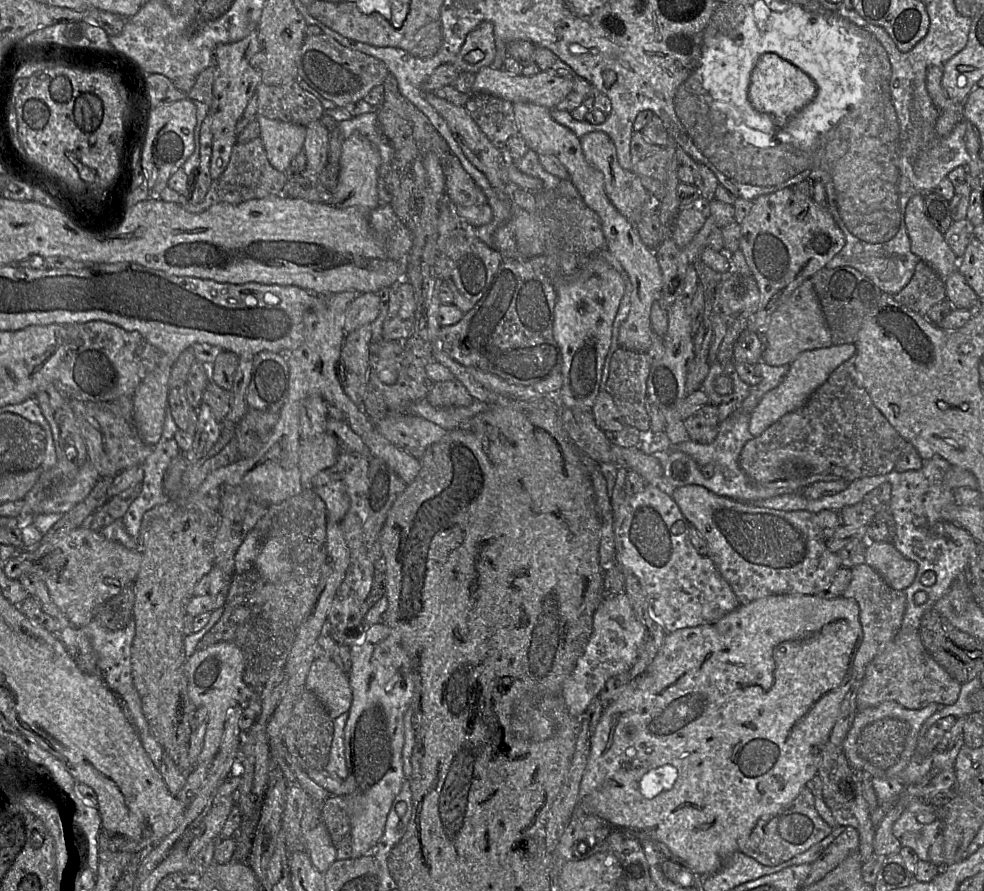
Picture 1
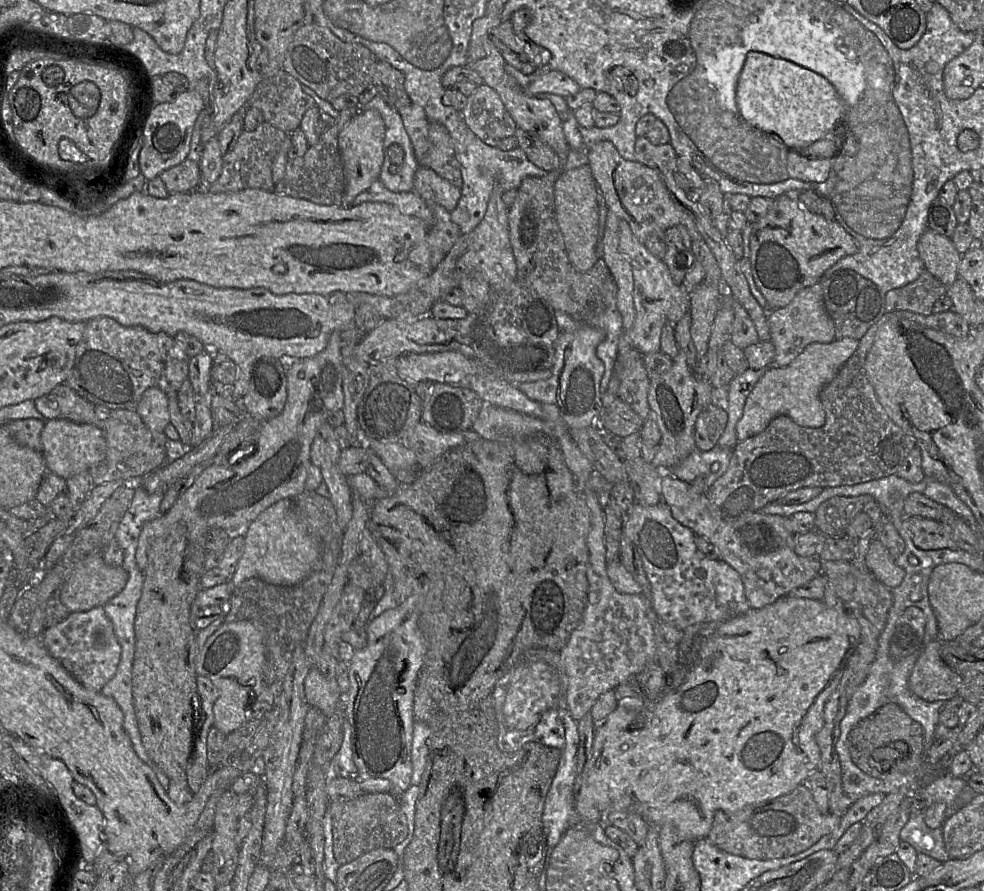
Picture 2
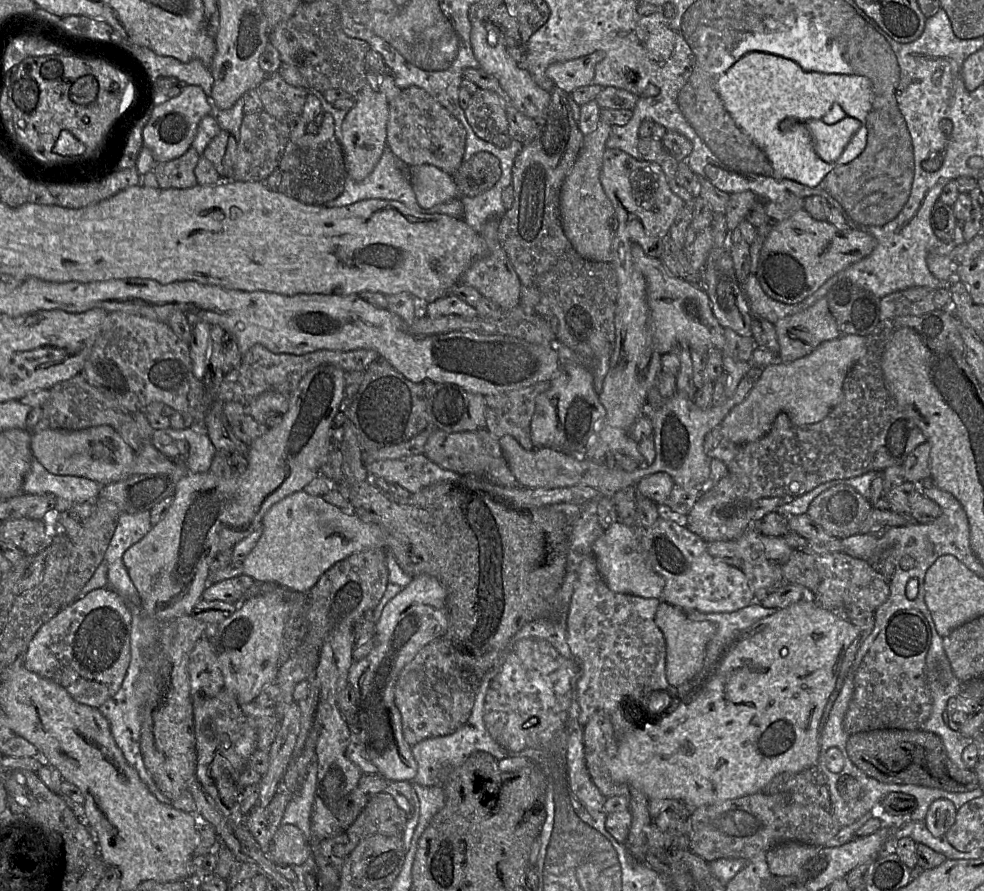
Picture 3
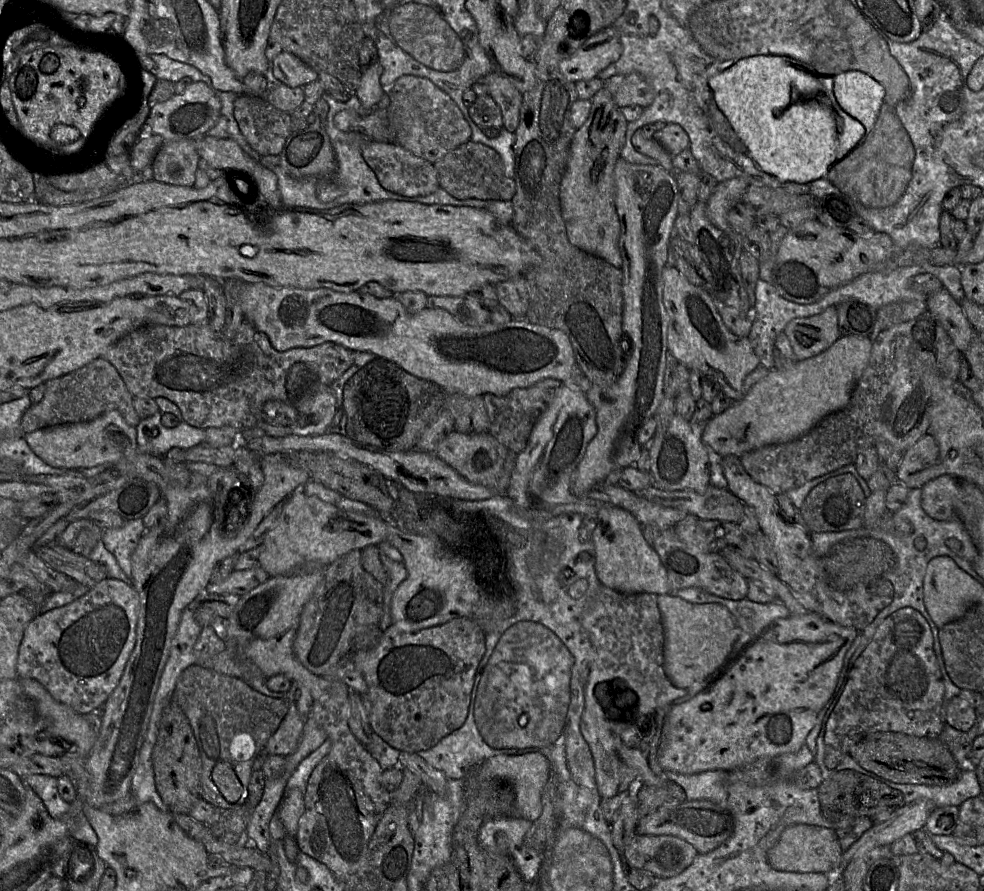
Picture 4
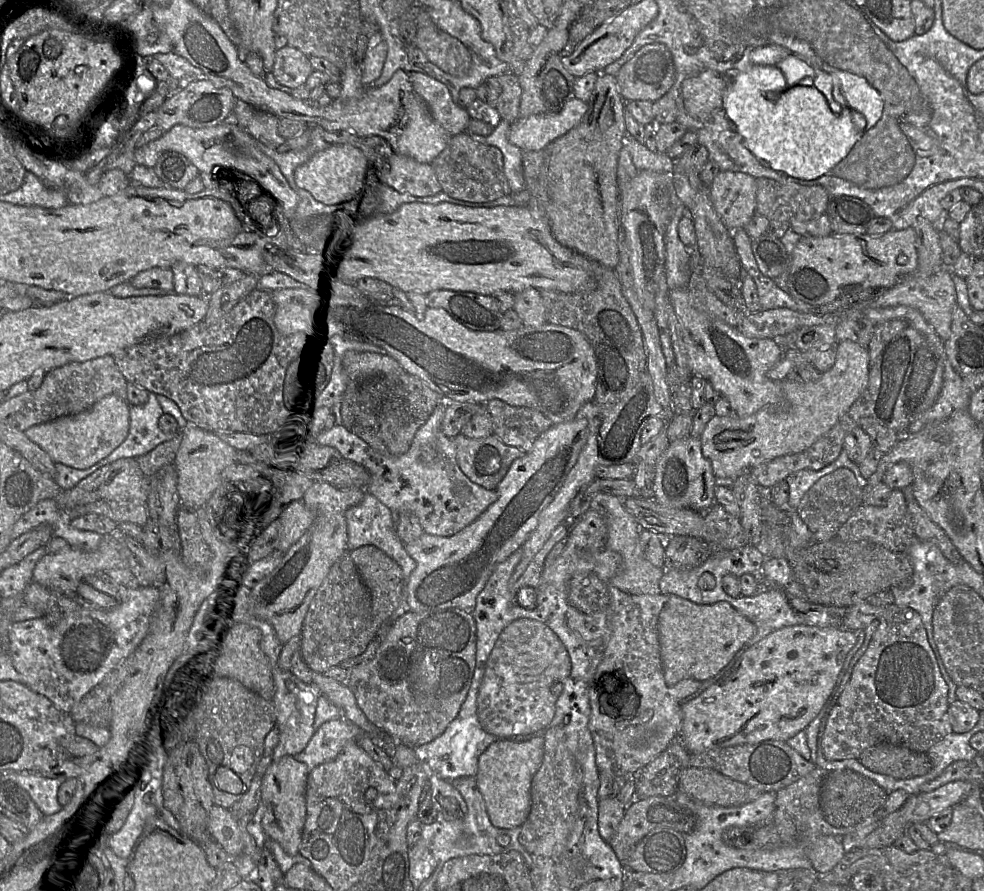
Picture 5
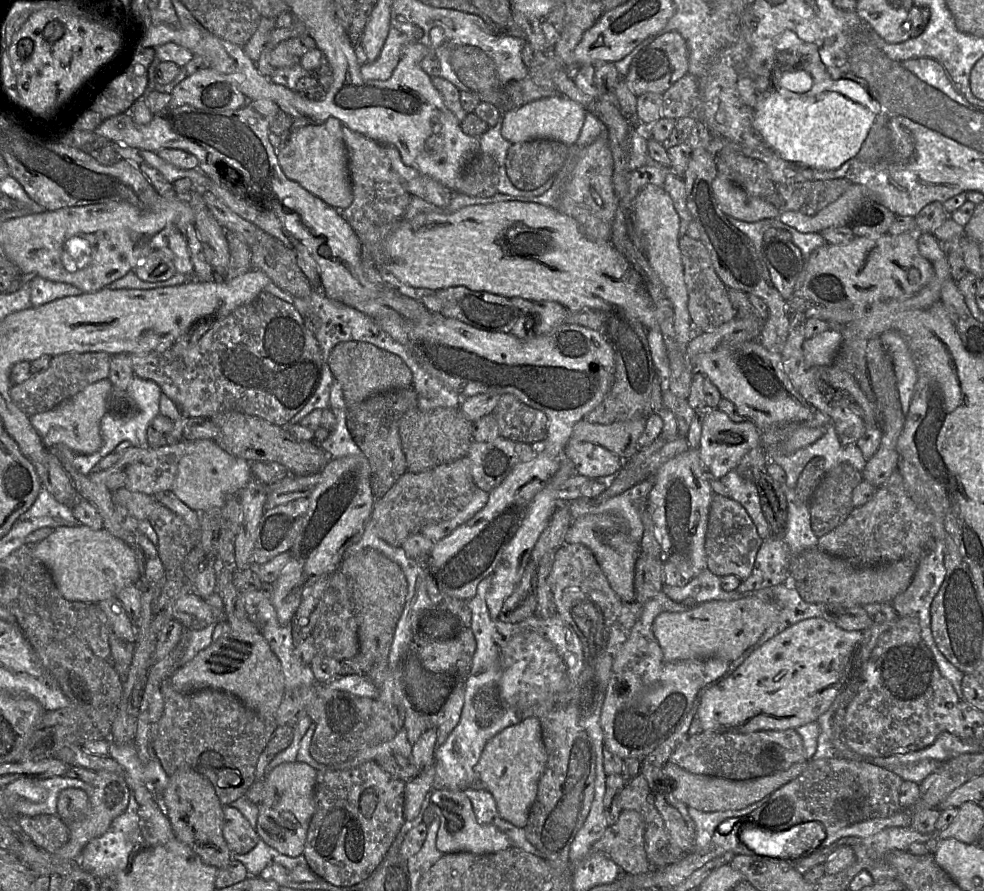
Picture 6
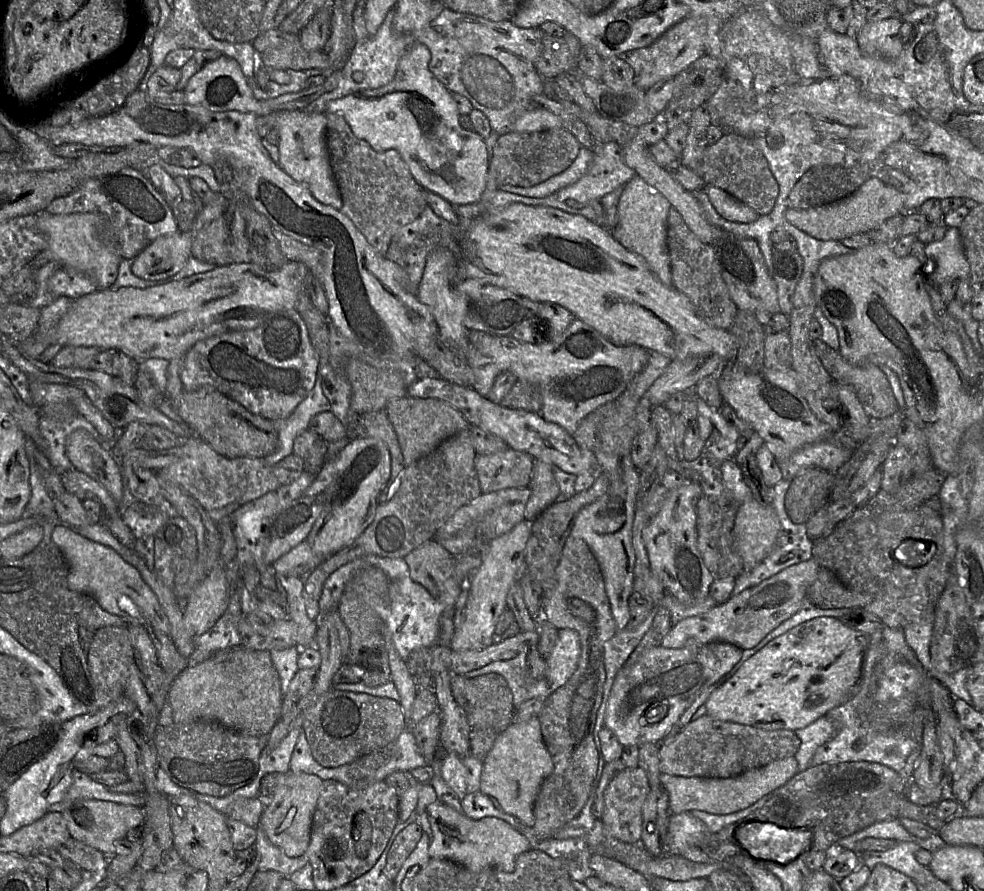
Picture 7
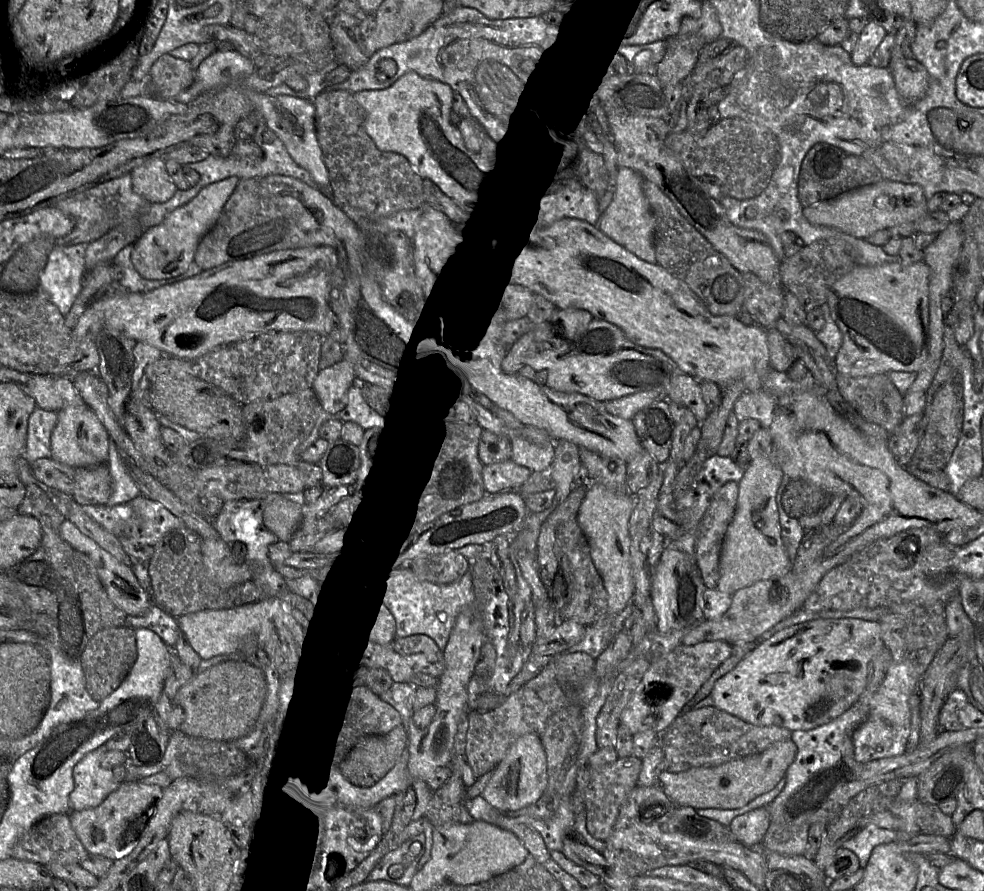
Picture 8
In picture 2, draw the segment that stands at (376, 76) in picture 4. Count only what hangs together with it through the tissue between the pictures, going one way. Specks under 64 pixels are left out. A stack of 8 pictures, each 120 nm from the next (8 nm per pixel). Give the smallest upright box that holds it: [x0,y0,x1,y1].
[338,109,385,206]

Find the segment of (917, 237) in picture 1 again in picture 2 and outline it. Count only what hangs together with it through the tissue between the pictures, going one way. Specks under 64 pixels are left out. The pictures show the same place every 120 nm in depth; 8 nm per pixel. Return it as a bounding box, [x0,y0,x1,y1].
[917,227,962,288]

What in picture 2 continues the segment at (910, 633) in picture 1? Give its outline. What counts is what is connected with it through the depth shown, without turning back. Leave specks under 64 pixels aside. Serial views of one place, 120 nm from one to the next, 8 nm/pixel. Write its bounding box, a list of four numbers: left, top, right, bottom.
[908,639,962,702]

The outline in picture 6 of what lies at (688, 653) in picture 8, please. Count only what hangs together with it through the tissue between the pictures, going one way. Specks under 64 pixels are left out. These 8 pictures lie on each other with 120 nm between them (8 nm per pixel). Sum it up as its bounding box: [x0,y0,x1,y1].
[600,592,730,759]

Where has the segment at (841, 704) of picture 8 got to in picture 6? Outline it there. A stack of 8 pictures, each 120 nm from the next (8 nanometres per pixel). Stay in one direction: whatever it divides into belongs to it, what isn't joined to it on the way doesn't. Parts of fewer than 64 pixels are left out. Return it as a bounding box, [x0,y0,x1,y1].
[696,617,864,733]

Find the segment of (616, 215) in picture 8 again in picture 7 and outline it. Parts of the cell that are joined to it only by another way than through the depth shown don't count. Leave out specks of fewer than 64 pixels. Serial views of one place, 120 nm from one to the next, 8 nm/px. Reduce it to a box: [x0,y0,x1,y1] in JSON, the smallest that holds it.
[610,175,673,286]

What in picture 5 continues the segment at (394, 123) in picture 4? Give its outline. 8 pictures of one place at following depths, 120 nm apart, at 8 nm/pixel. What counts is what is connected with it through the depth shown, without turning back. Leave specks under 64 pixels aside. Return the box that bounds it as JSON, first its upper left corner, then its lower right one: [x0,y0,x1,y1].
[409,72,470,136]

